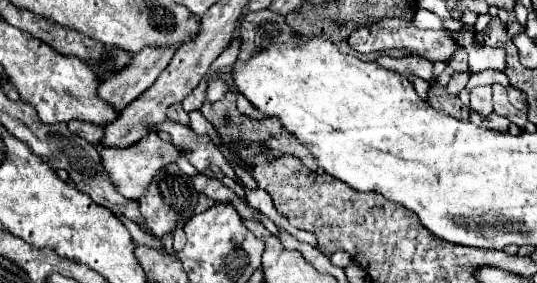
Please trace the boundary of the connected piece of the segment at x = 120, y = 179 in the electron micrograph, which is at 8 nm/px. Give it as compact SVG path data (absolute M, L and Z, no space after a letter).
M154 131L144 135L144 139L140 139L138 143L134 143L128 149L112 149L112 147L106 149L106 147L100 147L98 143L96 143L96 149L102 157L104 167L110 171L110 177L114 179L118 191L128 199L140 199L160 169L164 169L166 165L176 163L180 157L184 157L184 151L180 151L180 147L176 147L170 141L162 141L158 137L158 133L154 133Z

